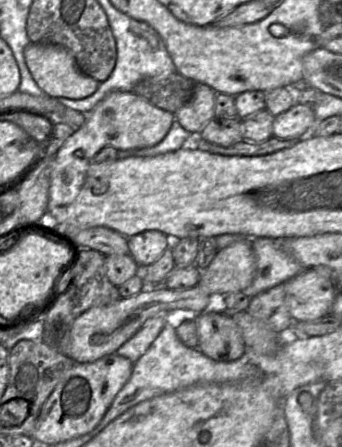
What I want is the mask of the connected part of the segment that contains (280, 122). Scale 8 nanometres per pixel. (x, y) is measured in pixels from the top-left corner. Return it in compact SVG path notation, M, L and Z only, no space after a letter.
M298 104L274 118L273 137L300 140L310 133L315 124L313 108L309 104Z

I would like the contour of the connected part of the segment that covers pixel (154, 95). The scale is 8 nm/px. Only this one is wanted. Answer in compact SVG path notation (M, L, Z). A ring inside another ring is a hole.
M177 71L141 79L133 92L156 107L175 114L192 97L194 81Z

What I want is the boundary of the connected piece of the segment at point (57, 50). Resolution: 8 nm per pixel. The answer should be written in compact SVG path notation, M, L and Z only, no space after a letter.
M29 43L24 49L24 58L33 79L48 96L84 99L91 96L99 87L100 82L84 74L73 54L61 45Z

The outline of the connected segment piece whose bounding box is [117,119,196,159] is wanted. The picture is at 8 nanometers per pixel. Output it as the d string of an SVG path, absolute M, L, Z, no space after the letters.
M175 119L165 138L157 145L129 150L118 150L117 159L128 157L152 157L179 150L190 145L196 136L184 129Z

